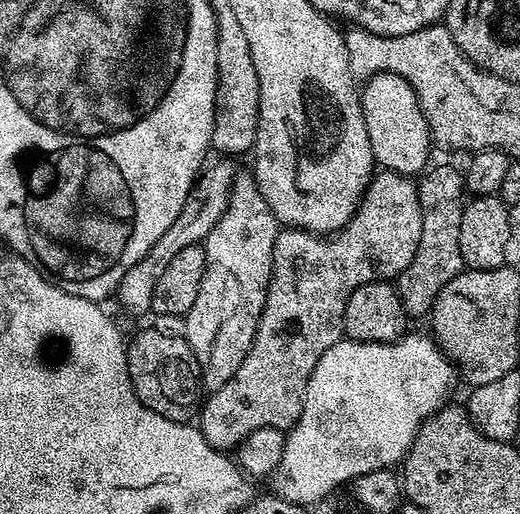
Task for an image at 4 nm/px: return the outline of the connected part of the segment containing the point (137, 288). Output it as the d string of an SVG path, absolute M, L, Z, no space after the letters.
M219 159L219 162L211 170L209 170L210 168L206 170L206 173L208 172L207 178L205 178L205 173L205 176L195 183L190 197L181 207L177 219L173 219L169 231L165 231L165 235L161 235L161 239L157 239L157 243L153 243L153 247L148 253L137 263L133 263L133 267L129 267L129 271L125 271L125 275L119 280L113 297L114 300L119 300L120 307L129 316L143 317L146 313L152 312L151 304L153 303L155 287L158 285L161 275L167 270L169 259L185 247L206 241L209 231L213 231L217 219L221 219L229 199L231 181L237 172L236 166L231 166L227 161L230 160Z

